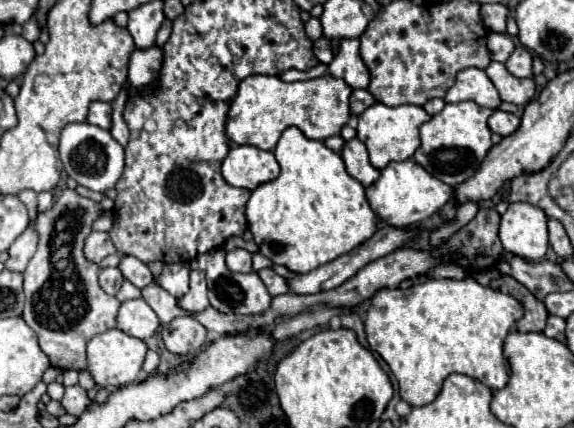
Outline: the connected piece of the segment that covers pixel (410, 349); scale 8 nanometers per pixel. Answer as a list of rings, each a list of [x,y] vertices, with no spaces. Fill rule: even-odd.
[[[472,277],[460,281],[454,279],[428,279],[424,283],[412,285],[408,289],[380,289],[370,299],[366,315],[366,335],[370,347],[388,363],[390,371],[398,379],[400,397],[412,405],[428,405],[436,399],[444,379],[450,373],[464,373],[482,381],[486,387],[498,391],[508,383],[508,367],[502,355],[504,339],[510,327],[524,315],[524,307],[512,295],[494,291],[486,285],[480,285]]]

